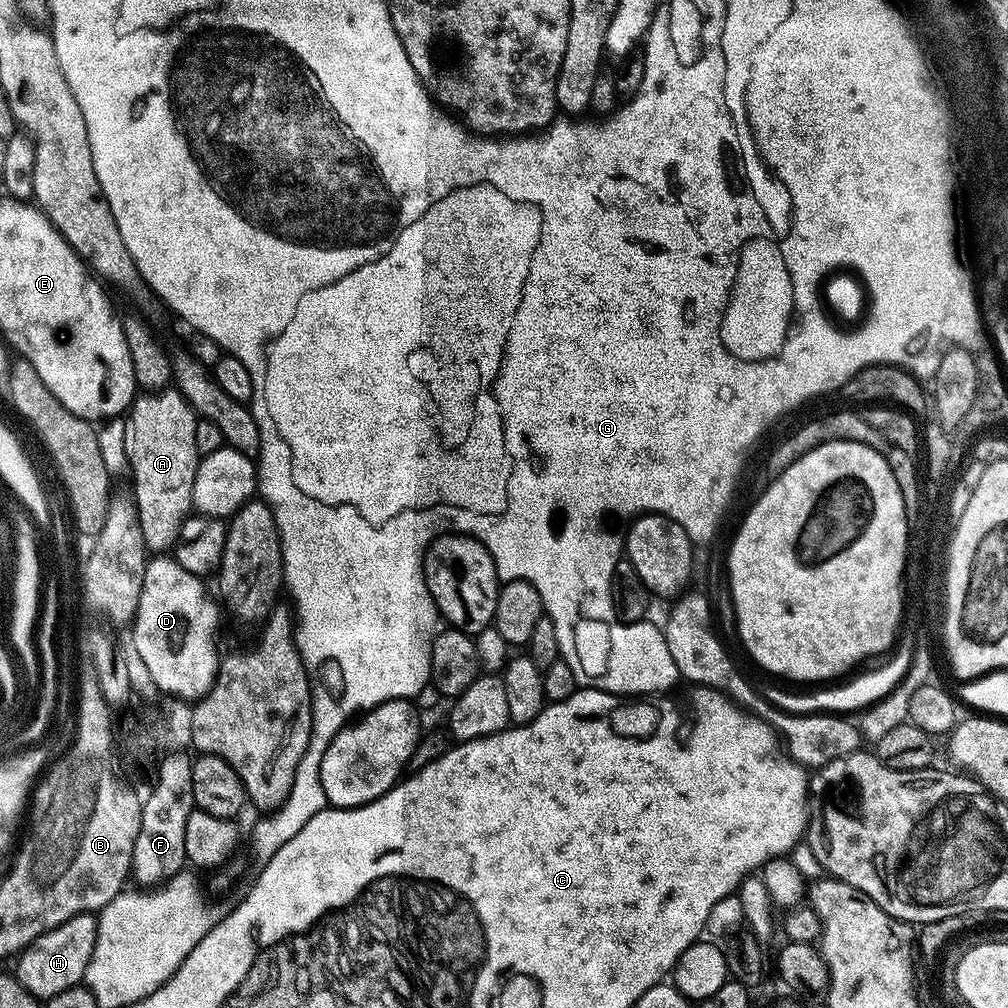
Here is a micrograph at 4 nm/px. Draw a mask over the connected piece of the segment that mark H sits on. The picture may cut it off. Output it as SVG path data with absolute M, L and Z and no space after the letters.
M83 912L62 922L62 926L34 938L34 942L27 944L15 961L14 975L21 986L41 1002L49 1000L54 994L62 994L62 990L77 987L83 981L86 966L90 966L90 958L94 954L98 934L96 922L97 917L93 913Z

